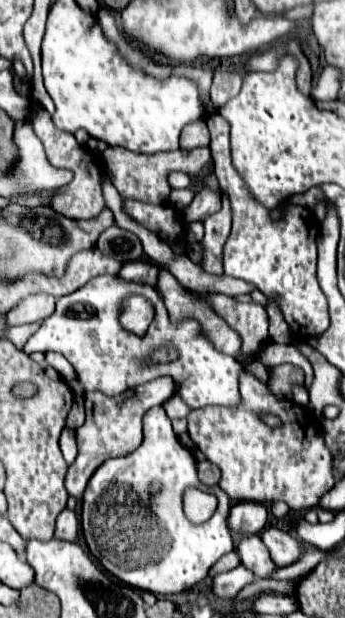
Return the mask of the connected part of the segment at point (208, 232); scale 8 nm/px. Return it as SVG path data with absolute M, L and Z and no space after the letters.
M224 190L221 195L223 198L221 209L203 221L205 229L204 240L202 240L204 258L202 258L200 266L210 274L224 274L222 248L224 248L224 242L226 242L232 226L232 210L229 200L226 199L228 196Z

